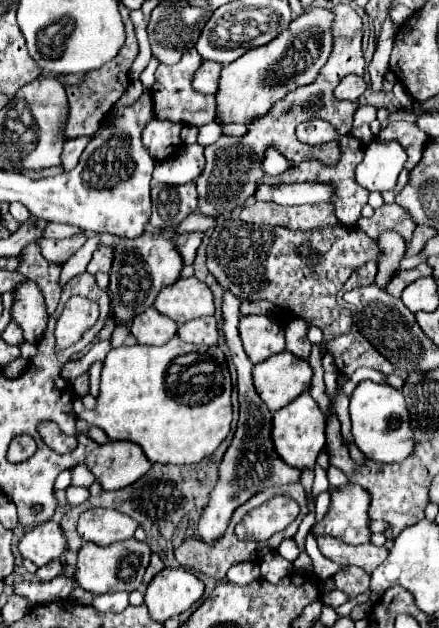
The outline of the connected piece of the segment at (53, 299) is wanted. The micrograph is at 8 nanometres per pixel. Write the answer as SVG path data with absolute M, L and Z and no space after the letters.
M29 244L29 246L23 250L23 264L21 264L17 270L19 270L19 274L23 274L25 278L37 282L37 286L39 286L43 298L45 298L47 312L53 314L55 308L57 308L57 302L59 302L59 296L61 296L61 288L57 286L61 266L45 260L45 258L41 256L37 244Z

